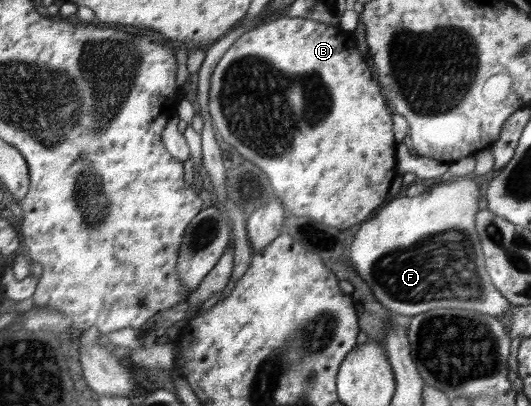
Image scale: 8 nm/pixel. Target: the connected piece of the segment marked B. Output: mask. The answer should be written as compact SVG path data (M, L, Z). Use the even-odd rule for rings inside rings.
M283 16L253 30L245 31L245 34L233 42L214 66L209 85L209 114L211 114L214 129L219 133L220 142L230 145L231 149L237 150L241 156L255 163L265 172L275 194L283 200L287 210L291 210L295 216L309 216L337 230L356 229L363 221L367 221L373 210L378 210L384 204L391 183L397 176L397 143L393 134L391 108L375 78L375 70L361 56L354 34L337 27L313 20Z

